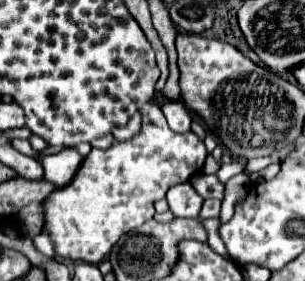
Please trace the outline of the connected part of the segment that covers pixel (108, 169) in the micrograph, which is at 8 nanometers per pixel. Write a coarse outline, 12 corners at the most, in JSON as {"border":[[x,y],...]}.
{"border":[[158,103],[46,203],[56,255],[100,263],[202,169]]}

